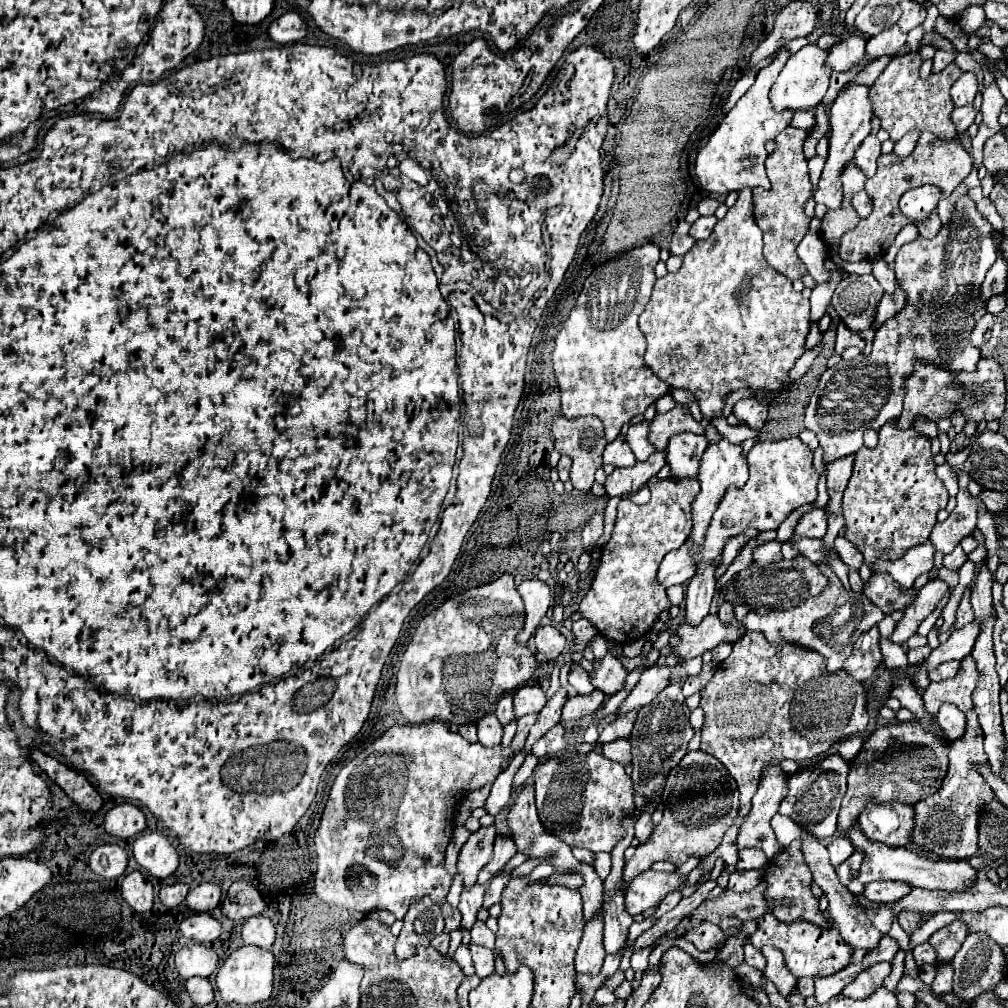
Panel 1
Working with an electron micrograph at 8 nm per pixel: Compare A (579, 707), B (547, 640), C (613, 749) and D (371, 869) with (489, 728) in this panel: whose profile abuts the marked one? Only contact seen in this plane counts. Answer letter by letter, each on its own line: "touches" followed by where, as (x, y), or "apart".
A: apart
B: apart
C: apart
D: touches (488, 745)

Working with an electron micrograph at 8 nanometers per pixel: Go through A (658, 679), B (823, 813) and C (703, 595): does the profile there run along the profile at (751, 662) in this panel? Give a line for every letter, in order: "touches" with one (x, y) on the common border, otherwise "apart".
A: apart
B: touches (824, 755)
C: apart

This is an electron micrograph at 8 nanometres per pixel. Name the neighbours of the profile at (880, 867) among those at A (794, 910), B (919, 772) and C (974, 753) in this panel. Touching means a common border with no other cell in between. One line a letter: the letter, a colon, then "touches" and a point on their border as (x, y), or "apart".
A: apart
B: touches (851, 828)
C: touches (953, 859)

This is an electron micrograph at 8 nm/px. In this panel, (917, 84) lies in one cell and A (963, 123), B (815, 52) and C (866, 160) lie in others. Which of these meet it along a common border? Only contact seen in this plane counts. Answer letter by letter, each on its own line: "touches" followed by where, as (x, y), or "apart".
A: touches (953, 121)
B: apart
C: touches (878, 119)

